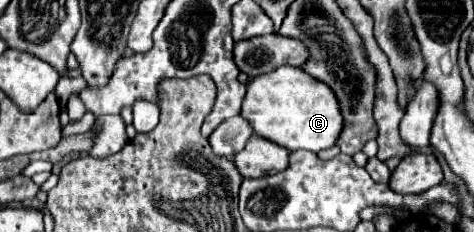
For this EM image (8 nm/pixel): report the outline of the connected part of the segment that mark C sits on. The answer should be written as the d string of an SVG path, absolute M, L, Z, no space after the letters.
M283 65L283 67L275 69L273 73L265 73L265 75L249 79L241 115L253 125L257 135L261 135L281 147L287 147L289 151L307 149L307 151L319 153L321 149L329 149L337 143L341 129L343 129L343 115L341 115L341 107L339 107L339 101L337 101L333 89L329 85L325 85L323 81L305 73L301 67L293 67L293 65Z

